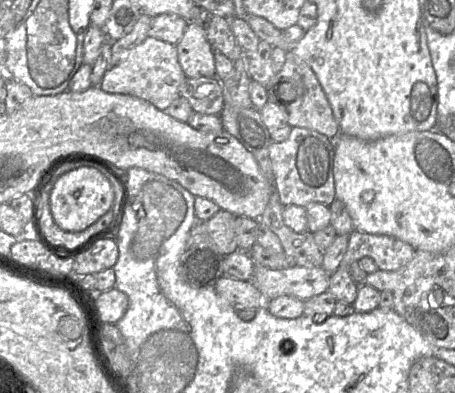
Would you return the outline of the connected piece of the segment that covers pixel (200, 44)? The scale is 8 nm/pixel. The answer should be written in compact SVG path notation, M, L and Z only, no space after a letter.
M188 22L183 36L176 44L178 60L186 77L215 77L214 49L203 29L195 22Z

